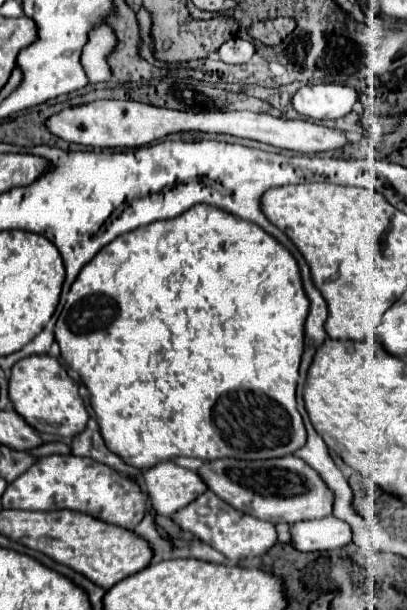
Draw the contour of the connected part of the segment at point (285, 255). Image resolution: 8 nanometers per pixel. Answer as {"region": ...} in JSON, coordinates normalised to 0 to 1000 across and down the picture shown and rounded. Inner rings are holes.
{"region":[[[504,333],[445,349],[445,356],[415,362],[381,362],[332,379],[317,379],[238,415],[219,434],[199,441],[165,493],[135,530],[135,559],[150,572],[150,585],[174,605],[184,605],[219,638],[219,657],[238,680],[248,716],[273,743],[297,749],[312,762],[337,769],[371,769],[396,756],[420,756],[430,749],[489,749],[499,756],[528,756],[548,749],[627,756],[627,752],[676,752],[700,749],[749,730],[754,710],[744,687],[730,674],[725,634],[735,618],[735,592],[744,579],[744,526],[759,513],[759,490],[749,487],[730,428],[720,418],[671,389],[661,389],[641,372],[592,362],[568,349]]]}

